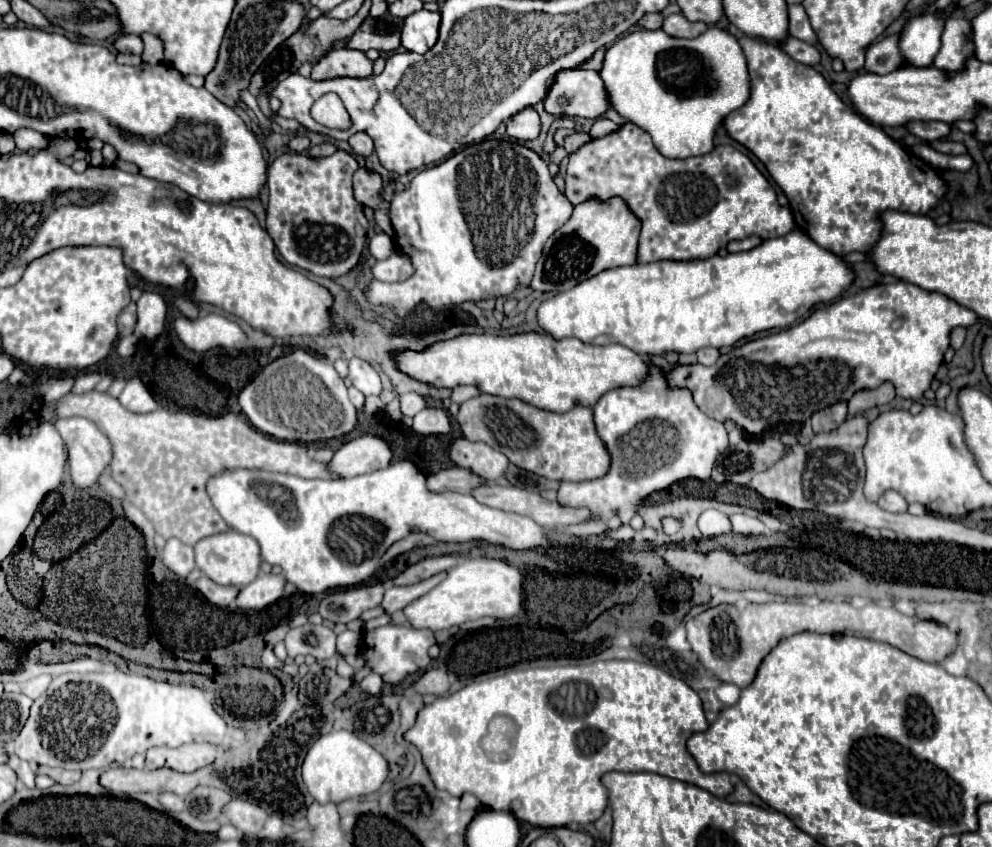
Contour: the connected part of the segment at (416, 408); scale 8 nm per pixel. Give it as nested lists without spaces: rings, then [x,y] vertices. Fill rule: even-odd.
[[[402,394],[400,396],[400,410],[404,416],[414,418],[414,414],[420,412],[424,406],[426,406],[426,402],[420,394]]]

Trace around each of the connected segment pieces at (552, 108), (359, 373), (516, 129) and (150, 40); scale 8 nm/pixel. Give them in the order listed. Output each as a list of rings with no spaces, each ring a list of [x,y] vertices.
[[[564,70],[544,98],[546,112],[554,116],[600,118],[610,110],[608,90],[596,70]]]
[[[352,358],[348,362],[348,368],[350,368],[348,378],[352,380],[352,386],[354,388],[358,388],[364,396],[372,396],[372,394],[374,396],[380,396],[382,382],[380,382],[378,372],[370,364],[366,364],[360,358]]]
[[[524,108],[506,122],[508,134],[516,140],[534,140],[540,134],[540,116],[534,108]]]
[[[144,34],[144,52],[142,52],[142,60],[148,64],[160,64],[164,60],[164,52],[162,52],[162,42],[156,36]]]

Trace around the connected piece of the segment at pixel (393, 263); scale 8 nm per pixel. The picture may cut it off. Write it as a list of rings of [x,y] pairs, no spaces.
[[[394,252],[390,258],[376,262],[376,266],[372,268],[376,280],[382,282],[402,282],[408,280],[412,272],[414,272],[412,260],[408,260],[408,256],[404,256],[402,252]]]

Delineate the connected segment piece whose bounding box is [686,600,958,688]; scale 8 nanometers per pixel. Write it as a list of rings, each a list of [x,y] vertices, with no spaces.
[[[772,602],[772,604],[750,604],[744,612],[738,612],[734,606],[716,606],[710,608],[706,612],[702,612],[696,618],[690,618],[686,622],[686,630],[688,630],[688,642],[692,644],[692,650],[698,654],[700,662],[712,670],[720,680],[724,682],[734,682],[740,688],[746,688],[748,684],[752,684],[752,676],[756,676],[756,668],[760,668],[760,660],[764,660],[764,656],[768,656],[768,652],[772,648],[776,648],[776,644],[782,638],[800,634],[800,632],[816,632],[816,634],[848,634],[848,636],[858,636],[858,638],[870,638],[870,640],[878,640],[878,642],[886,642],[892,644],[896,648],[900,648],[902,652],[920,658],[924,662],[944,662],[958,646],[958,634],[948,630],[944,624],[936,624],[930,620],[920,620],[916,616],[906,616],[902,612],[898,612],[892,606],[880,606],[880,604],[868,604],[864,608],[854,608],[848,602],[818,602],[814,606],[810,604],[802,604],[802,602]]]

